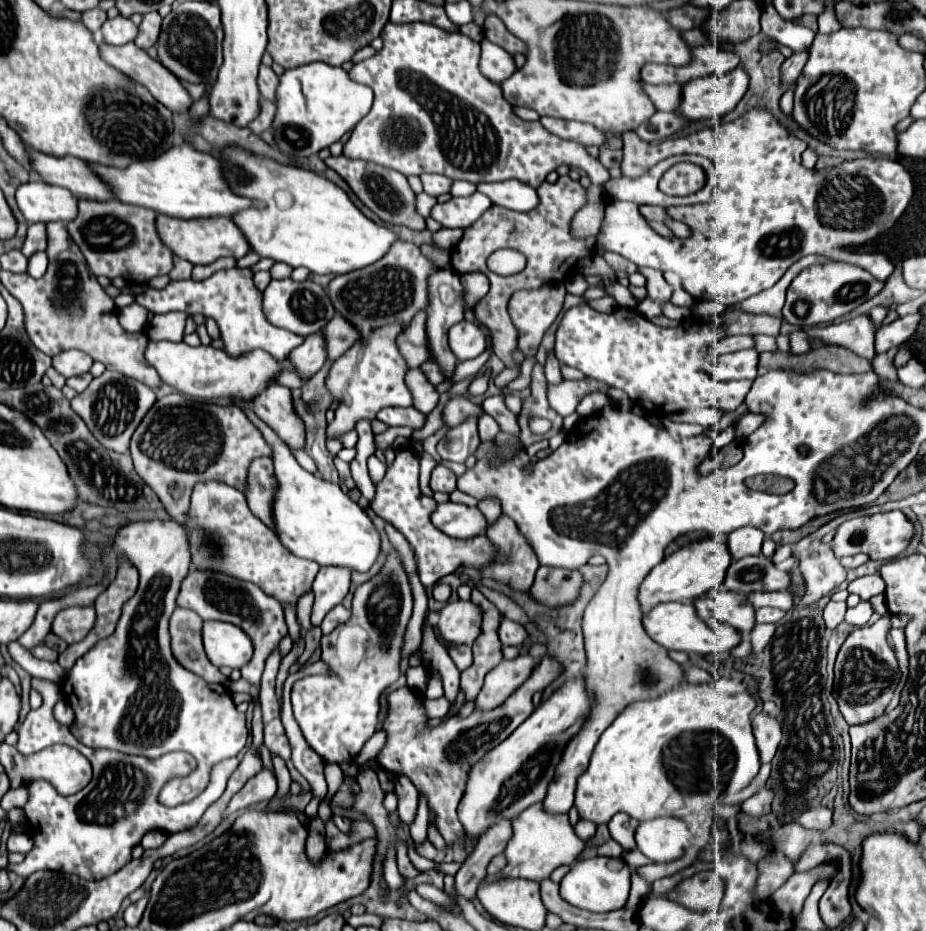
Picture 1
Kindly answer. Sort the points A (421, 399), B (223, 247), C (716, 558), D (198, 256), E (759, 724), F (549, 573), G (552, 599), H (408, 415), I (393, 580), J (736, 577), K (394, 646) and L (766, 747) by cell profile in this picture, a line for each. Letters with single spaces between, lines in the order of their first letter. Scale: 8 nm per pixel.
A
B D
C
E L
F G
H
I K
J

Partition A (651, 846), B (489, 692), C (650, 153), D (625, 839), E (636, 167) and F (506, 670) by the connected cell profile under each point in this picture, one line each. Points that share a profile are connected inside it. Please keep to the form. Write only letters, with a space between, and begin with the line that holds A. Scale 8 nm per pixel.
A
B F
C E
D

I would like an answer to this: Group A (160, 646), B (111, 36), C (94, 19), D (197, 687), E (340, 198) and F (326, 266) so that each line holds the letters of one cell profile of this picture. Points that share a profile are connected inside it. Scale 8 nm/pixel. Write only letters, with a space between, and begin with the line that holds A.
A D
B
C
E F

